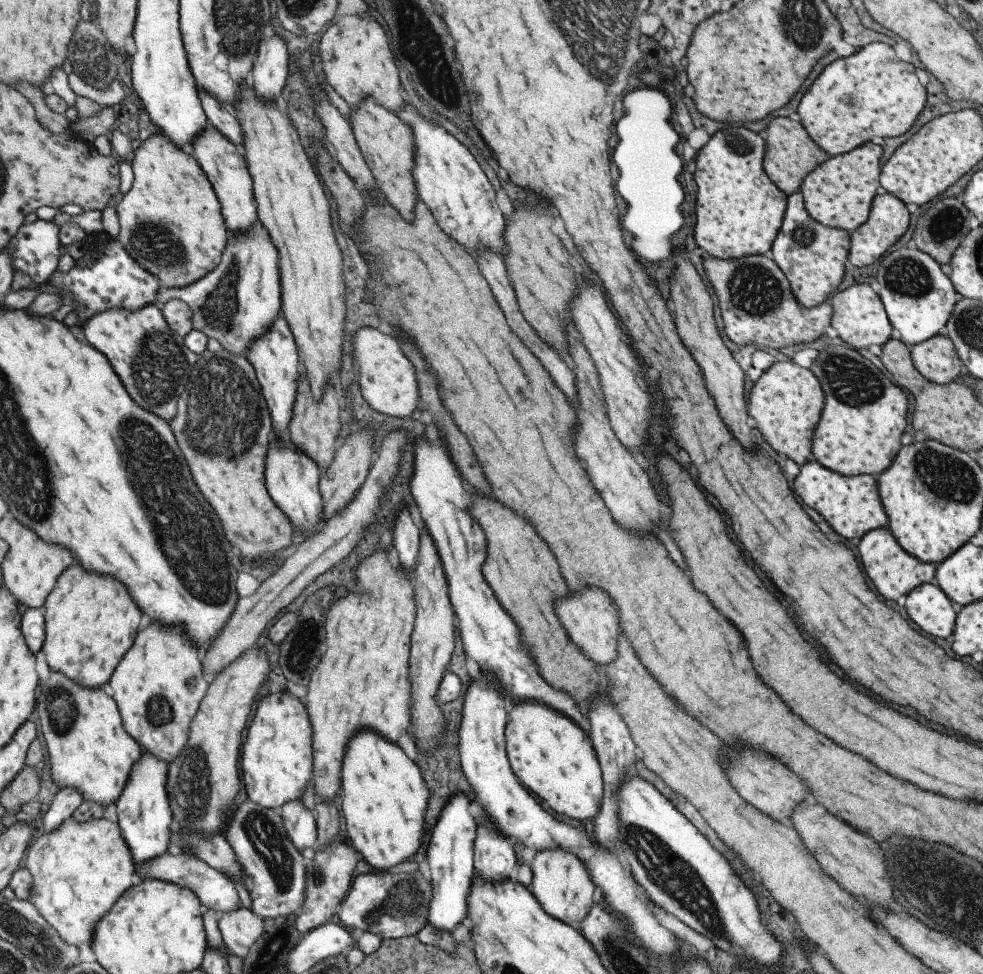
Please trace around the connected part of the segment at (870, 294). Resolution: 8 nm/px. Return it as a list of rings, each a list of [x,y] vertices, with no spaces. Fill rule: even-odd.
[[[858,283],[842,292],[835,291],[830,296],[830,302],[834,310],[831,320],[832,328],[838,332],[839,338],[844,343],[859,349],[869,348],[872,344],[884,346],[890,340],[893,326],[890,324],[880,296],[870,285]]]

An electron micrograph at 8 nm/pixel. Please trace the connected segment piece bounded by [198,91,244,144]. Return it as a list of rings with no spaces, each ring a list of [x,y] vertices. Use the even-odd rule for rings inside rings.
[[[198,91],[199,98],[206,114],[208,125],[219,131],[232,144],[242,144],[244,132],[234,112],[222,107],[211,95]]]

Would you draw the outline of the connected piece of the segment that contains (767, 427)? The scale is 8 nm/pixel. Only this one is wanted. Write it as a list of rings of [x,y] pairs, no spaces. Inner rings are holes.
[[[790,358],[778,360],[752,386],[747,410],[751,423],[758,427],[764,440],[776,452],[786,454],[798,465],[808,462],[812,454],[814,430],[824,408],[824,392],[812,370],[796,364]]]

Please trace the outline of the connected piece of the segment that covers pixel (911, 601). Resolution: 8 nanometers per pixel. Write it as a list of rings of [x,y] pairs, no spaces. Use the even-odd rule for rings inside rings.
[[[924,583],[906,596],[906,612],[922,632],[947,638],[954,632],[957,606],[938,585]]]

